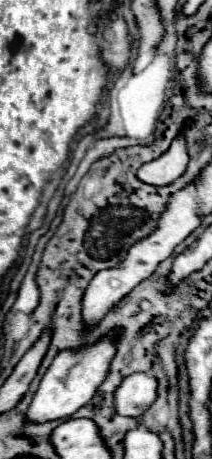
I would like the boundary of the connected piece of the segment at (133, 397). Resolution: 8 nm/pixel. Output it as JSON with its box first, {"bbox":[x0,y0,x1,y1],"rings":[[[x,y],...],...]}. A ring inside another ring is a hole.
{"bbox":[115,374,157,416],"rings":[[[129,374],[115,388],[115,412],[123,416],[141,416],[157,398],[157,380],[149,374]]]}

